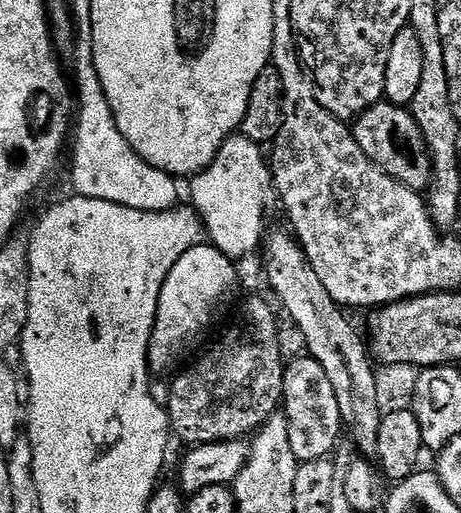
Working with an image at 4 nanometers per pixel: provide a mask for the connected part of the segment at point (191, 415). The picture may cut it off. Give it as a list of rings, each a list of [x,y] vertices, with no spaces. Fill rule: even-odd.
[[[261,298],[247,299],[237,323],[194,366],[188,366],[176,375],[178,378],[169,390],[167,401],[169,424],[176,437],[178,434],[190,447],[195,447],[208,442],[241,440],[260,430],[282,405],[286,369],[286,363],[281,362],[281,334],[277,331],[277,318],[272,308]]]

